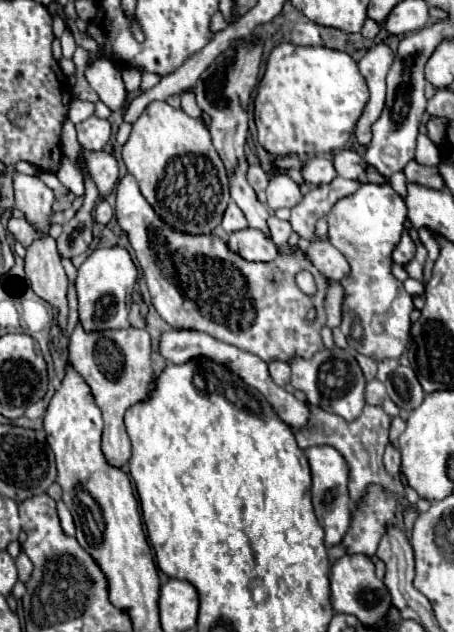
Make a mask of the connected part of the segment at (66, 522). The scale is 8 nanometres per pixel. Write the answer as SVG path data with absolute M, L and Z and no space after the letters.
M63 500L57 502L57 512L59 512L59 518L61 518L61 528L63 528L63 532L67 532L69 536L75 536L75 522L73 522L73 516L71 516L71 512L67 510L67 506L65 506Z

